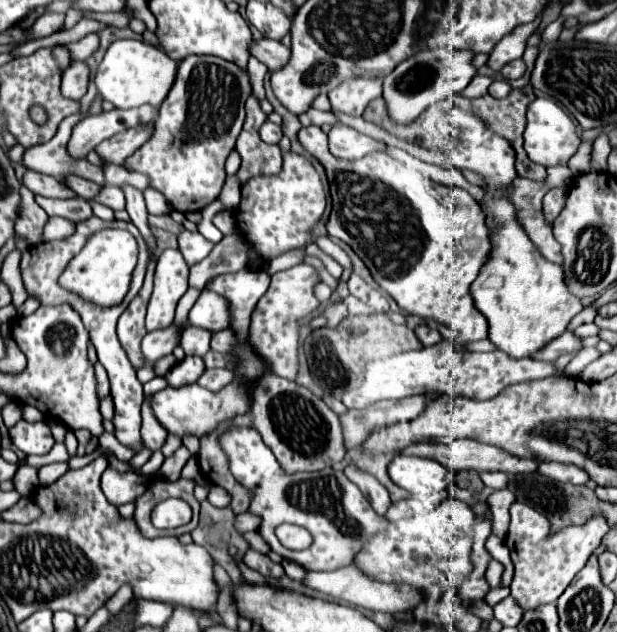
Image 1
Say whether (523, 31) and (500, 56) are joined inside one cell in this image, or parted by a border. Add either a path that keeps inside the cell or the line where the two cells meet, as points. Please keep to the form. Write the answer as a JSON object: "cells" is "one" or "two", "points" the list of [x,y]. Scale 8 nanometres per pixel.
{"cells":"one","points":[[499,53]]}

